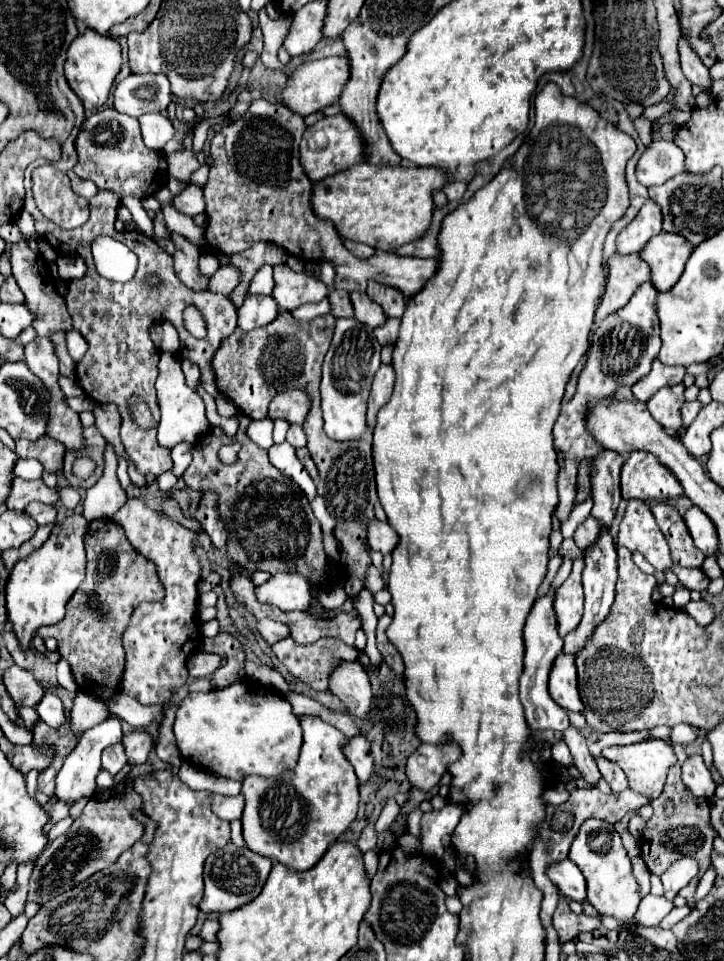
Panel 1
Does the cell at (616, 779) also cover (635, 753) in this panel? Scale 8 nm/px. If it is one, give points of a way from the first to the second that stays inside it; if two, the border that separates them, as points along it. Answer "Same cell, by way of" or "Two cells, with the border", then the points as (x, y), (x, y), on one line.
Two cells, with the border (601, 755), (620, 766), (626, 775), (629, 789)

